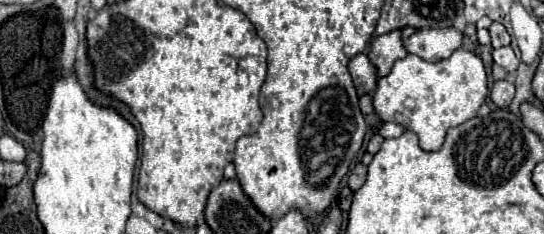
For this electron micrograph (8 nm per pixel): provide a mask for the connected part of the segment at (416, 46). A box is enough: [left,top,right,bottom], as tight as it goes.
[403,27,463,61]

